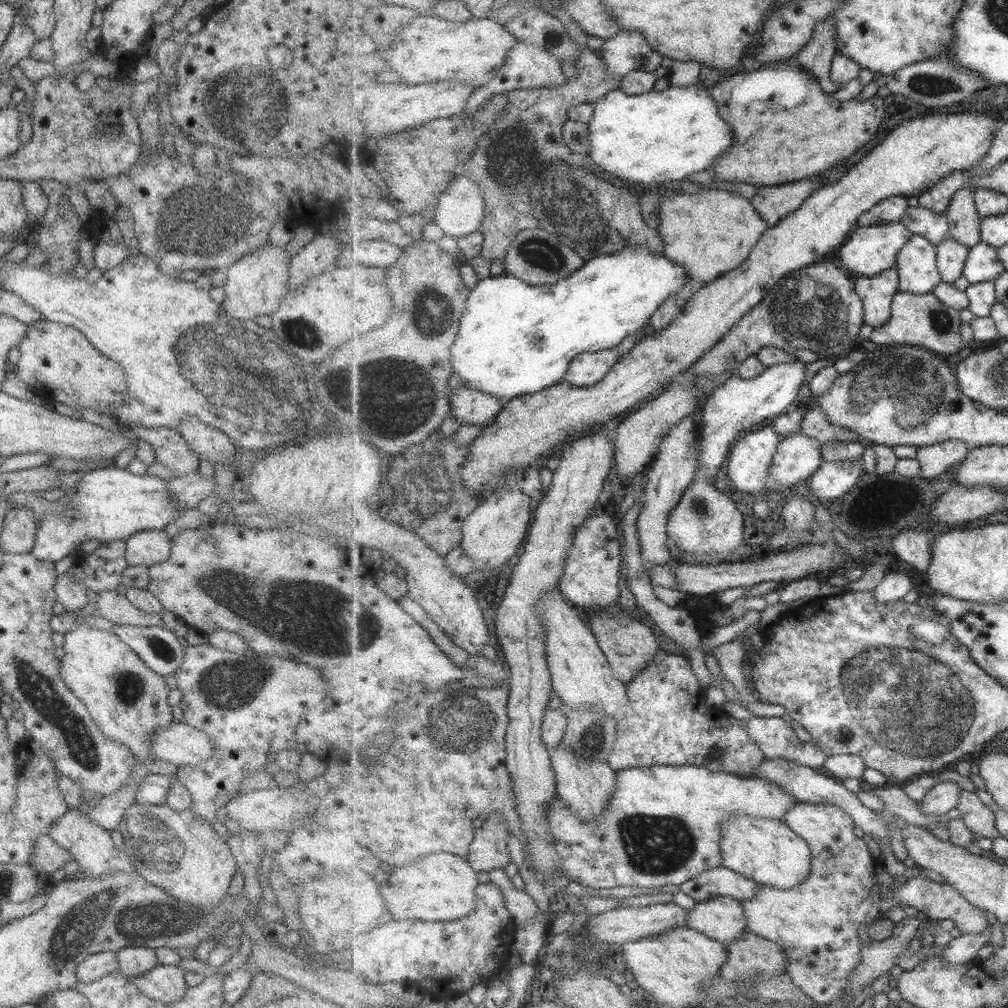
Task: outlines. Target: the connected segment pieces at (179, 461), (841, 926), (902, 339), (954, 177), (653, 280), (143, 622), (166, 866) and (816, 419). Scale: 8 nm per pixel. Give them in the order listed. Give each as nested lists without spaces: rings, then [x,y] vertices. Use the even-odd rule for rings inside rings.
[[[130,427],[132,434],[153,448],[156,460],[170,469],[174,477],[197,471],[197,456],[187,446],[177,429],[167,427]]]
[[[799,801],[796,805],[793,805],[787,813],[787,825],[789,825],[797,834],[804,838],[807,841],[807,844],[811,847],[812,857],[811,857],[811,870],[809,874],[806,876],[806,879],[797,886],[789,887],[788,889],[782,889],[781,887],[774,887],[773,885],[760,884],[758,886],[758,891],[753,898],[744,900],[742,903],[747,920],[748,920],[748,928],[747,930],[757,933],[759,936],[765,937],[767,940],[772,940],[776,942],[781,947],[781,952],[786,954],[786,958],[788,958],[787,968],[788,975],[792,978],[792,981],[801,988],[801,991],[805,993],[805,995],[813,998],[815,1004],[819,1007],[828,1006],[829,1004],[833,1004],[833,1002],[841,1002],[843,997],[845,997],[845,987],[850,983],[850,976],[852,972],[855,970],[856,966],[860,965],[862,959],[862,944],[861,938],[859,938],[859,928],[865,924],[865,928],[869,928],[873,923],[880,921],[881,919],[887,919],[887,914],[889,914],[889,910],[893,908],[893,906],[912,906],[918,911],[924,912],[928,914],[930,919],[937,920],[947,920],[947,918],[951,919],[955,922],[956,928],[963,935],[967,934],[983,934],[988,931],[990,928],[989,920],[985,917],[985,911],[982,908],[973,906],[956,888],[953,888],[953,885],[950,885],[947,882],[935,882],[935,880],[931,880],[929,876],[926,876],[923,873],[919,873],[918,875],[911,877],[905,883],[905,892],[903,890],[891,890],[889,886],[881,886],[881,882],[877,880],[877,859],[873,858],[872,852],[868,847],[868,844],[861,839],[861,836],[857,835],[857,826],[853,817],[845,812],[845,810],[841,810],[841,808],[837,808],[837,806],[833,806],[833,804],[810,804],[803,803]]]
[[[899,290],[892,302],[891,320],[874,329],[868,340],[873,344],[925,347],[948,356],[965,345],[961,338],[961,323],[961,312],[941,302],[932,292],[918,295]]]
[[[955,172],[945,176],[937,185],[928,189],[919,197],[919,204],[936,213],[947,212],[956,192],[967,186],[968,175]]]
[[[633,245],[620,250],[618,253],[598,256],[593,260],[588,260],[577,272],[569,276],[568,279],[560,280],[555,284],[530,285],[528,282],[504,273],[494,277],[486,277],[484,280],[481,279],[472,289],[468,300],[468,308],[465,311],[463,320],[461,320],[461,322],[463,322],[463,324],[461,324],[461,332],[459,332],[457,344],[453,346],[455,373],[460,377],[463,386],[469,385],[481,392],[486,392],[509,401],[512,398],[541,392],[541,390],[563,382],[564,374],[567,372],[568,366],[577,355],[583,354],[584,352],[599,352],[601,350],[607,350],[608,348],[618,348],[626,339],[626,336],[638,332],[638,330],[649,329],[651,326],[651,318],[656,314],[658,308],[660,308],[662,304],[665,304],[666,300],[669,300],[674,294],[682,290],[682,288],[690,282],[690,279],[693,281],[684,266],[674,263],[665,255],[658,255],[647,245]]]
[[[101,591],[97,593],[94,601],[97,605],[95,616],[106,618],[115,625],[163,627],[159,614],[139,610],[116,591]]]
[[[165,803],[161,806],[155,804],[129,806],[116,830],[121,833],[122,846],[133,846],[135,856],[147,858],[147,864],[135,866],[139,874],[147,883],[154,884],[176,899],[196,907],[216,907],[221,897],[227,892],[229,880],[235,874],[236,860],[230,853],[226,841],[212,827],[212,823],[190,809],[177,812],[171,810]]]
[[[812,405],[811,410],[804,416],[802,431],[804,435],[819,441],[822,448],[837,441],[861,440],[854,430],[832,423],[825,409],[819,405]]]

